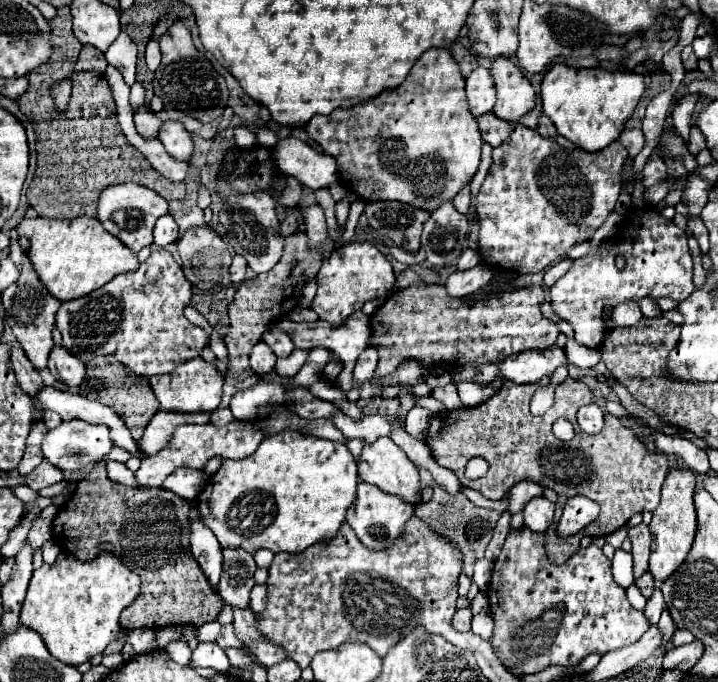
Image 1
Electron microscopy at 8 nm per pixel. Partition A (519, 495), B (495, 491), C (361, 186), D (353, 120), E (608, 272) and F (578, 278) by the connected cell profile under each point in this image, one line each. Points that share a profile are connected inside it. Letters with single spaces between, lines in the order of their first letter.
A
B
C D
E F

